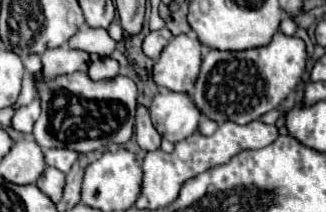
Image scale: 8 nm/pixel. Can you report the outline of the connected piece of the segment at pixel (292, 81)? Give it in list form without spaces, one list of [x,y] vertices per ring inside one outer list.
[[[281,31],[273,35],[271,43],[249,51],[215,51],[211,49],[201,63],[201,73],[191,95],[201,115],[215,123],[233,121],[247,125],[261,119],[271,109],[277,109],[283,99],[297,87],[305,69],[305,43],[297,37],[285,37]]]

